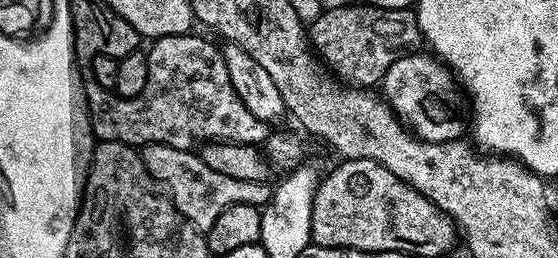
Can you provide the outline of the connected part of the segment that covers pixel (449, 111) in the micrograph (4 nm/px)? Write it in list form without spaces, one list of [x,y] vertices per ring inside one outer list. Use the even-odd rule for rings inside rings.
[[[409,53],[406,57],[402,57],[398,61],[394,61],[394,65],[390,65],[390,69],[386,69],[382,80],[382,98],[388,104],[389,109],[399,117],[400,122],[416,136],[417,139],[424,139],[427,143],[451,143],[459,140],[460,135],[465,134],[466,127],[460,124],[460,119],[456,116],[456,91],[458,95],[458,84],[454,78],[453,72],[440,62],[439,58],[433,57],[431,54],[420,55],[421,53]]]

